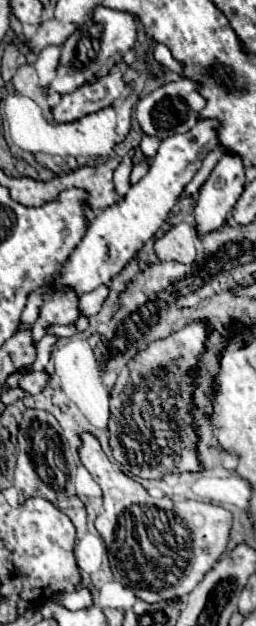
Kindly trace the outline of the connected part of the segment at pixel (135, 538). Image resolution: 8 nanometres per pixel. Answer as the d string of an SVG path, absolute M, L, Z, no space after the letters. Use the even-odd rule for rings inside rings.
M82 436L80 458L84 468L104 492L104 512L96 518L96 530L108 546L114 578L146 602L172 600L190 592L226 550L232 526L232 512L206 502L172 502L170 498L150 498L150 494L130 476L114 470L94 436Z

